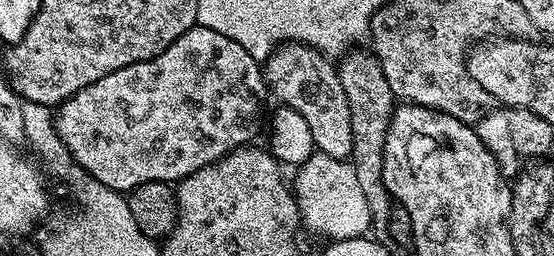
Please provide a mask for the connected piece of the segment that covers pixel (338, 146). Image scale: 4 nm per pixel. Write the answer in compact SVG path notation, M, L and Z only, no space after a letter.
M284 42L262 65L270 95L305 118L318 151L331 158L347 160L353 146L353 126L349 122L349 102L341 90L339 69L328 57L307 44Z

